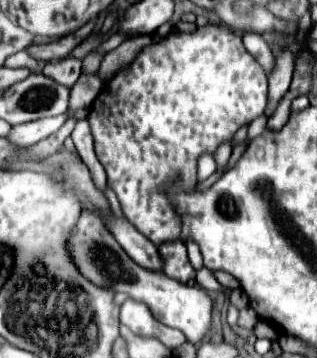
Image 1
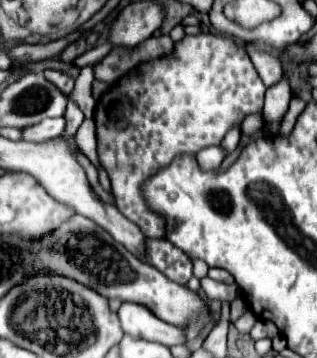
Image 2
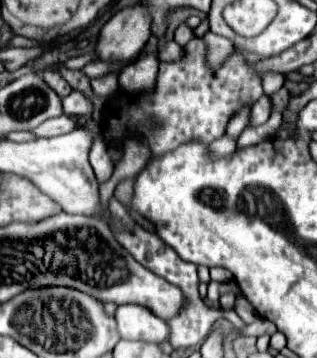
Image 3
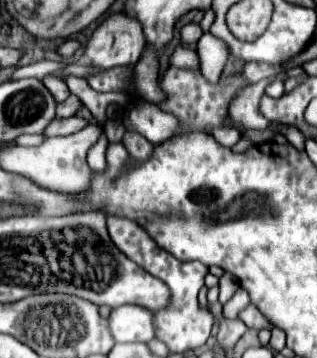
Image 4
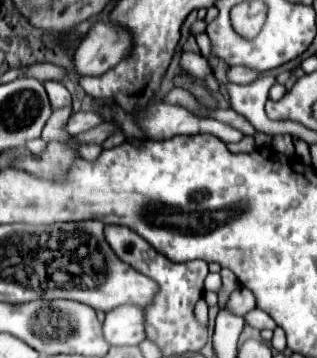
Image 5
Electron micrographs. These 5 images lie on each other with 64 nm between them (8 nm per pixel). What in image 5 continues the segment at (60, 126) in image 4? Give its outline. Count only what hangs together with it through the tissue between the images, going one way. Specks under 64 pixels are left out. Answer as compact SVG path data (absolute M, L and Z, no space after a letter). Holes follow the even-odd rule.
M76 112L70 116L66 130L76 136L76 134L82 134L82 132L94 128L96 124L102 124L102 122L104 122L104 118L98 112Z

